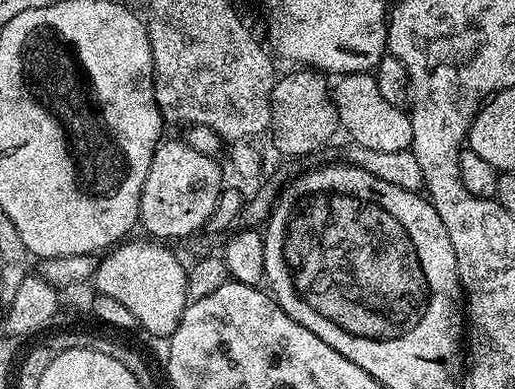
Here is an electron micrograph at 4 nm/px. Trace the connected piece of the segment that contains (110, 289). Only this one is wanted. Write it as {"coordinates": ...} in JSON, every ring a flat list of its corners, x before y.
{"coordinates":[[141,238,142,240,127,239,117,246,109,249,97,261,92,284,98,287,97,291,108,298,116,298,116,302,121,302,123,306,128,306,134,315,134,323,140,329,151,332,154,336,169,338,180,326,180,318,184,314,187,306,186,298,186,270,187,265,178,261,178,256,173,252,173,247,167,246,162,242,155,242,150,238]]}

